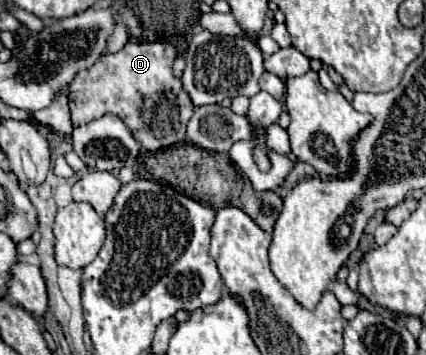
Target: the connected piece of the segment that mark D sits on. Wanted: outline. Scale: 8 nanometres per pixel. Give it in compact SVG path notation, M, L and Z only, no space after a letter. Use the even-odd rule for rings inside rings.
M128 41L118 53L102 55L98 61L76 73L74 81L68 87L68 101L70 101L70 115L74 125L90 123L106 113L118 115L126 121L126 125L136 133L136 139L146 151L158 151L170 145L184 141L186 137L186 123L194 113L194 105L184 93L180 79L172 75L172 63L176 59L176 49L170 43L132 43Z

